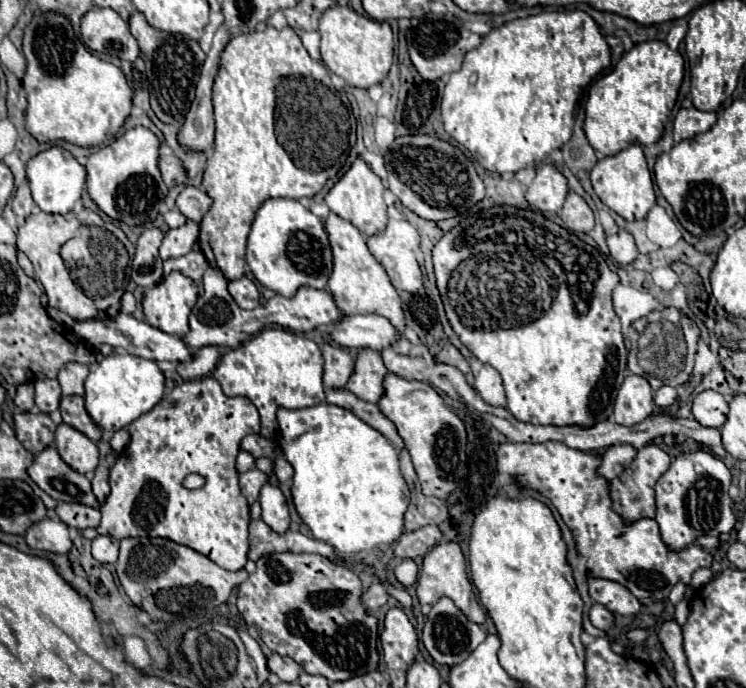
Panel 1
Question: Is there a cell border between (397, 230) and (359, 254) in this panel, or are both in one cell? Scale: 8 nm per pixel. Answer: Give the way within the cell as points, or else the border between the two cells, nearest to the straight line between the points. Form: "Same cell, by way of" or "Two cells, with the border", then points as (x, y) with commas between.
Two cells, with the border (367, 238), (368, 249), (376, 258), (376, 261), (384, 267), (392, 285), (397, 289)

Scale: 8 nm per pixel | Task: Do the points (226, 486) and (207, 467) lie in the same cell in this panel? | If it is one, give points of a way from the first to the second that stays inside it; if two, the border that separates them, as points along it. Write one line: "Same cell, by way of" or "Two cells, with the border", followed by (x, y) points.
Same cell, by way of (222, 484)

